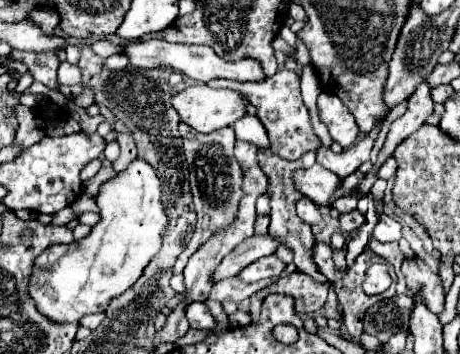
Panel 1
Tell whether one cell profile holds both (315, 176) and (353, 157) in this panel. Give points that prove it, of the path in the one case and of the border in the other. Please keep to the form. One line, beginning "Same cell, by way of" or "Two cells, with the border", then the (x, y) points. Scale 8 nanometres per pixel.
Two cells, with the border (316, 162), (321, 167), (327, 169), (327, 171), (330, 171), (332, 174), (335, 174), (336, 178), (339, 178), (341, 180)

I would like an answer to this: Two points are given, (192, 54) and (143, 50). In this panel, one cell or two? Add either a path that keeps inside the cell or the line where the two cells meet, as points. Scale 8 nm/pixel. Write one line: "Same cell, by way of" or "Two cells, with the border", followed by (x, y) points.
Same cell, by way of (168, 54)

